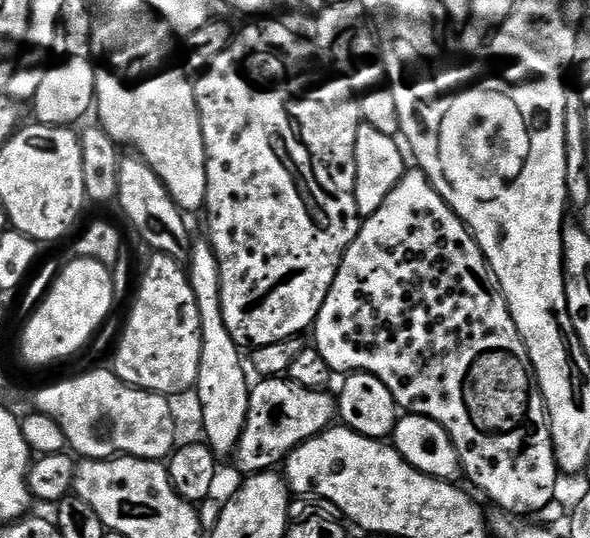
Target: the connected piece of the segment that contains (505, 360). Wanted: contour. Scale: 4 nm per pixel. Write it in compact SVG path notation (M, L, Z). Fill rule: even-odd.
M411 168L403 175L403 179L397 184L397 188L393 188L393 192L389 192L389 196L385 196L385 204L381 204L381 208L377 208L377 212L373 212L368 218L362 219L359 227L359 235L353 240L353 244L349 244L349 248L343 257L341 268L337 268L337 276L333 280L333 288L329 288L329 296L325 296L325 304L321 304L321 312L317 316L313 327L313 335L315 334L315 342L313 349L321 352L321 357L325 360L325 364L329 364L329 368L339 376L349 374L372 374L377 376L377 380L381 380L381 384L385 384L385 388L389 388L389 392L393 392L393 400L400 411L409 414L420 414L429 420L437 420L437 424L441 424L441 428L445 428L445 432L449 432L449 440L453 440L453 448L457 448L457 456L459 457L459 465L462 473L467 474L467 478L492 502L495 506L500 506L503 512L508 515L516 516L515 514L535 514L538 510L543 510L555 498L555 481L561 478L559 466L555 463L555 449L553 448L553 440L551 439L551 426L547 422L547 406L543 402L543 393L539 391L538 382L533 380L533 371L531 361L527 355L525 344L521 340L521 332L517 332L517 324L513 324L509 308L505 304L502 292L499 291L499 284L495 281L495 275L491 273L491 267L487 264L487 258L481 252L481 248L477 244L477 240L471 234L471 230L463 221L456 216L453 208L449 208L449 204L445 204L445 200L433 188L433 184L423 175L423 171L418 168Z

